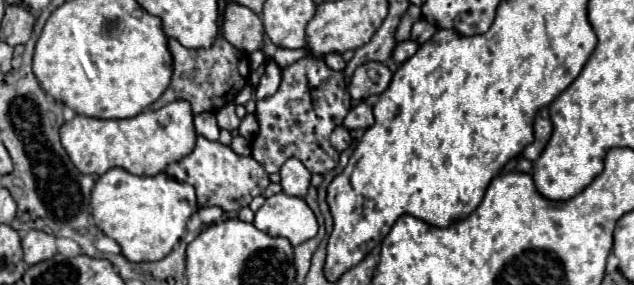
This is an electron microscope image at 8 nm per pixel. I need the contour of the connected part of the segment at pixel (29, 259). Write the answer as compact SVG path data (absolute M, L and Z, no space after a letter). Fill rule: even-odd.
M30 230L22 238L22 250L24 250L24 262L28 266L44 262L56 254L56 238L40 230Z

